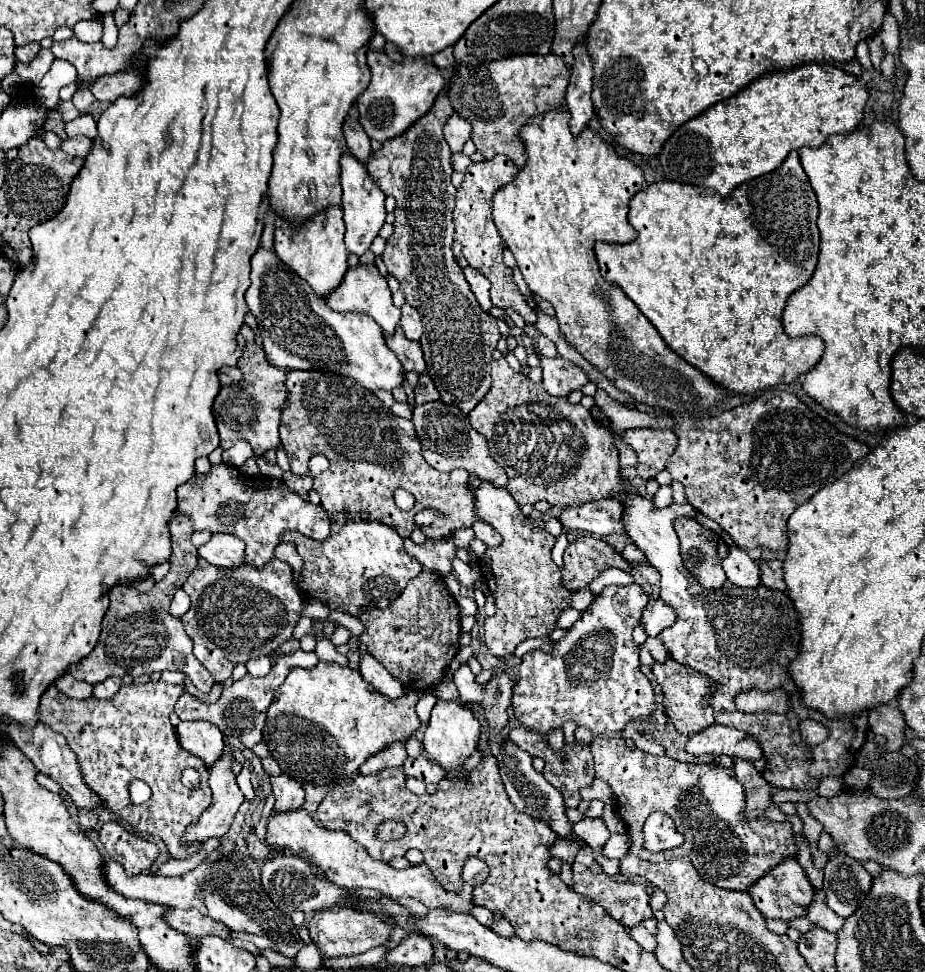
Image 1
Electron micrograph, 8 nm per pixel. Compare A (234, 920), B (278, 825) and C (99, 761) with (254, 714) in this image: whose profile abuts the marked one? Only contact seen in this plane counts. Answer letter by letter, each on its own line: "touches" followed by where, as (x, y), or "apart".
A: apart
B: apart
C: touches (177, 699)

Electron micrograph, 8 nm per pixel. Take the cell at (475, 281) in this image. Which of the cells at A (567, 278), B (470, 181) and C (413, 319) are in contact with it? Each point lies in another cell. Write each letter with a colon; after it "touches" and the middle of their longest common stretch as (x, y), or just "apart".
A: apart
B: touches (489, 282)
C: apart

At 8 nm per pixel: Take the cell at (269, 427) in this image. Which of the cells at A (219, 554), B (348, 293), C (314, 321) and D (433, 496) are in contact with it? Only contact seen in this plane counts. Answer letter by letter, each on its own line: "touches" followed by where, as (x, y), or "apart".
A: apart
B: apart
C: touches (271, 363)
D: touches (282, 408)

